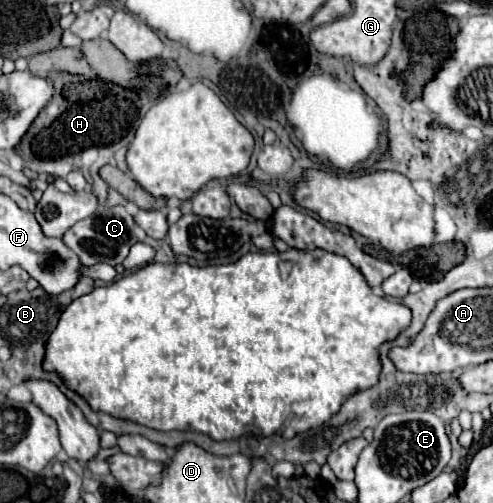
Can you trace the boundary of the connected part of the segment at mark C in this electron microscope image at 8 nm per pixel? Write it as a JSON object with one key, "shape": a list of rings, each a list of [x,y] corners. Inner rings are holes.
{"shape":[[[123,205],[101,207],[95,215],[79,221],[63,235],[63,241],[67,243],[67,247],[71,247],[81,257],[83,267],[89,267],[95,263],[119,265],[129,255],[129,249],[135,243],[143,243],[145,239],[147,239],[145,231],[141,231],[141,227],[137,227],[135,217]]]}

